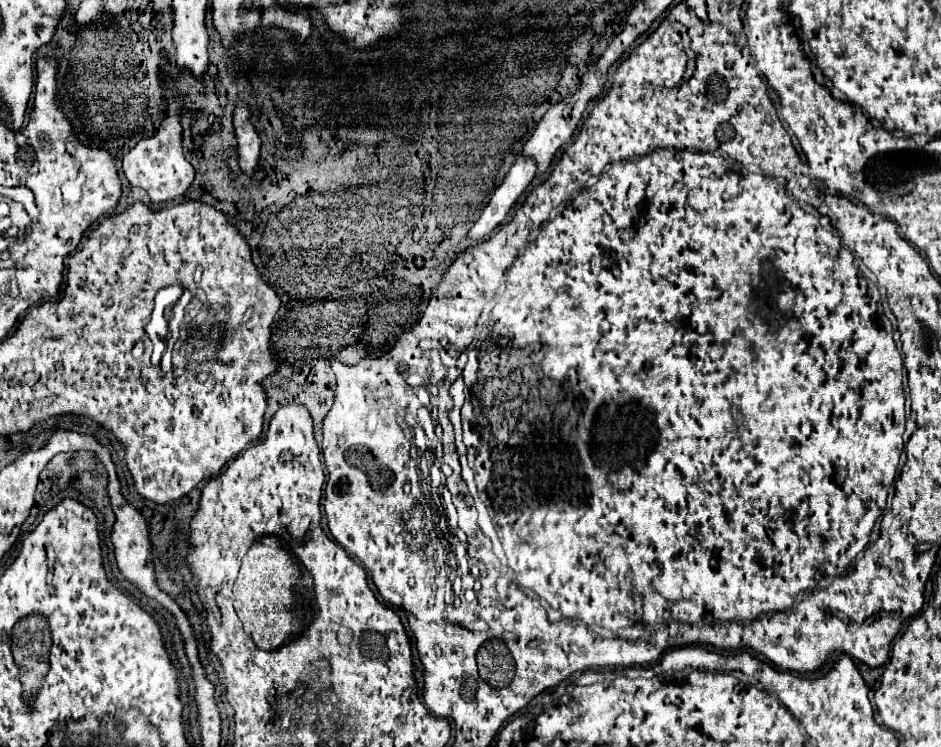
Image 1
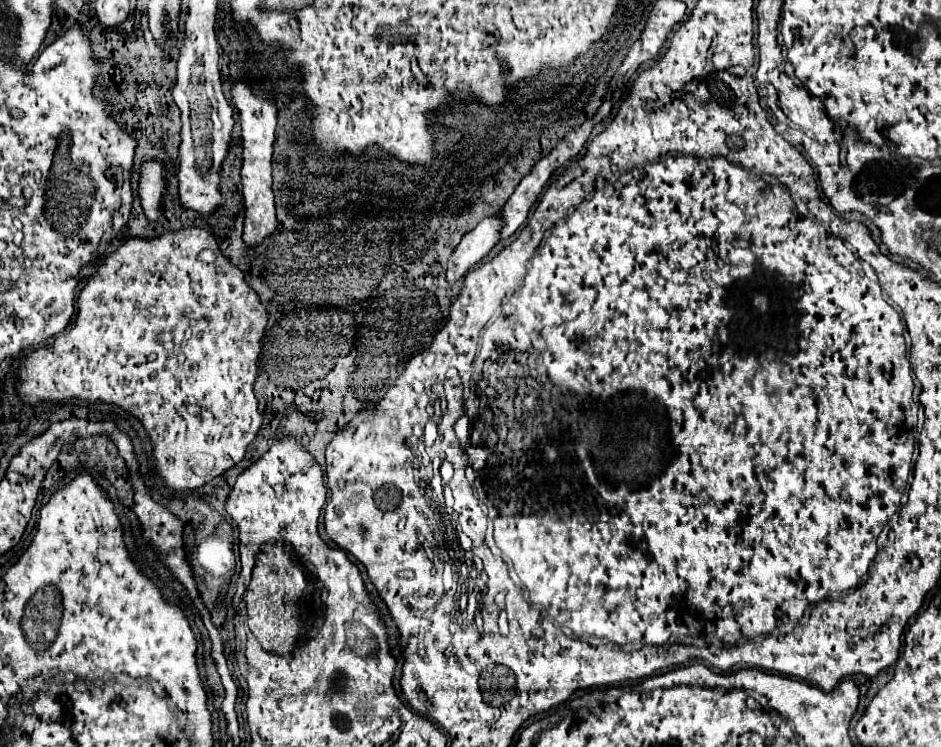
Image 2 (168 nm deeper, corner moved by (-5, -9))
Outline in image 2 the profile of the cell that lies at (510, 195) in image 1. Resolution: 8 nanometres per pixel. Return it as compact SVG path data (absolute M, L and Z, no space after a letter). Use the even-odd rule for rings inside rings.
M500 213L486 217L482 223L478 223L472 231L468 231L462 237L460 245L454 249L448 261L446 277L450 283L466 275L474 267L474 263L480 263L492 251L492 247L500 241L500 231L502 231L500 223L502 223Z

